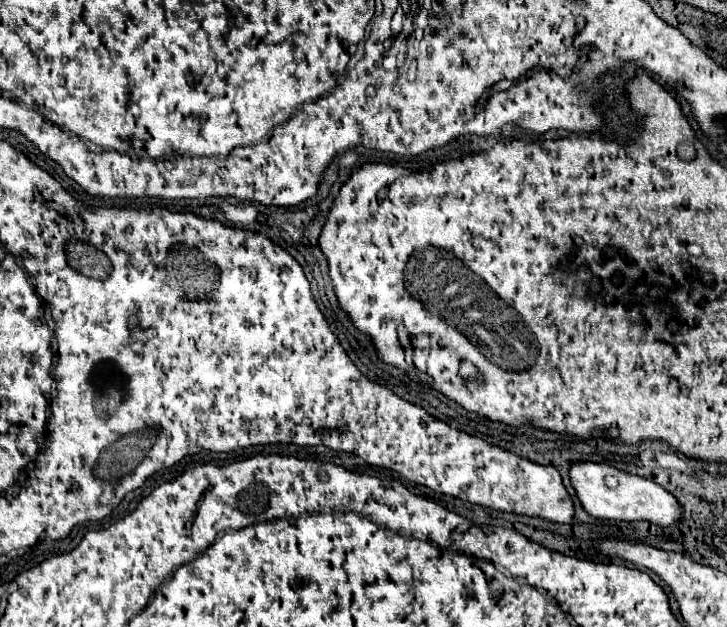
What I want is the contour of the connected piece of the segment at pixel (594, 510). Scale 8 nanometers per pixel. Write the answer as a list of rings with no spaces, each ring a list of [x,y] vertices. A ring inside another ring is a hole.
[[[572,462],[568,474],[580,504],[592,518],[624,522],[648,520],[658,526],[670,526],[682,518],[682,508],[678,500],[652,480],[616,470],[614,466],[604,462]]]

